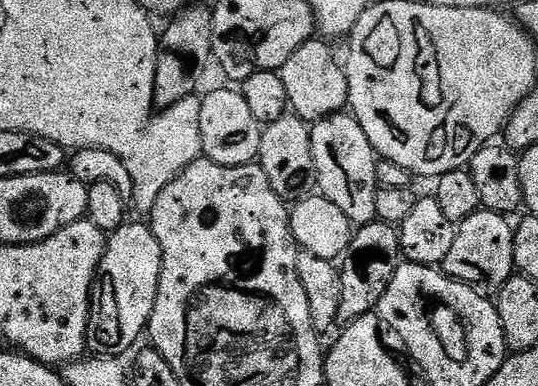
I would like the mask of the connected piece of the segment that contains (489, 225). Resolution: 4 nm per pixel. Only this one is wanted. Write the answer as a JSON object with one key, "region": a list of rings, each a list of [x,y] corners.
{"region":[[[480,208],[472,213],[466,221],[457,225],[455,243],[451,243],[451,251],[447,251],[443,271],[449,277],[462,281],[478,293],[496,294],[502,289],[510,277],[514,276],[513,264],[513,230],[509,225],[510,218],[503,213],[493,213],[489,209]]]}

